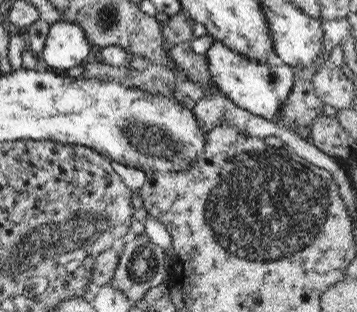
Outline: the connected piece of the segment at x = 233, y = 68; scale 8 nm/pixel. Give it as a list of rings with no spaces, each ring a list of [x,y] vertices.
[[[217,40],[211,42],[204,54],[210,80],[215,83],[222,96],[237,107],[267,121],[278,123],[281,121],[280,107],[293,86],[294,69],[285,64],[281,66],[260,64],[234,52]]]

